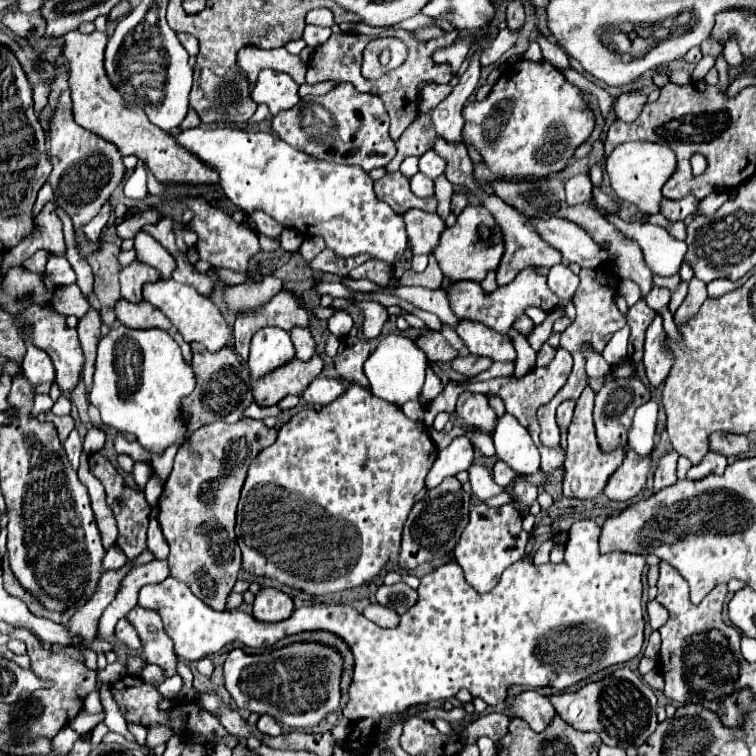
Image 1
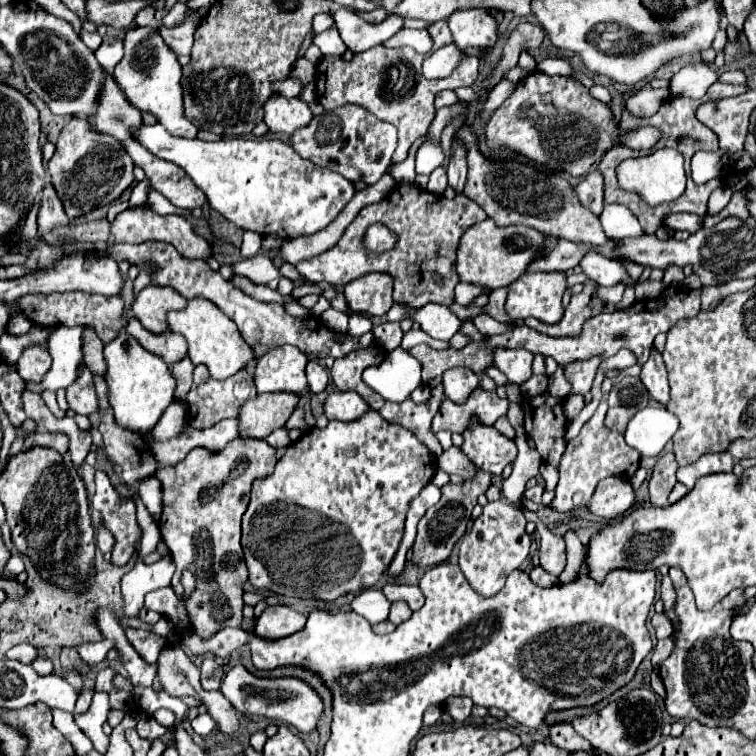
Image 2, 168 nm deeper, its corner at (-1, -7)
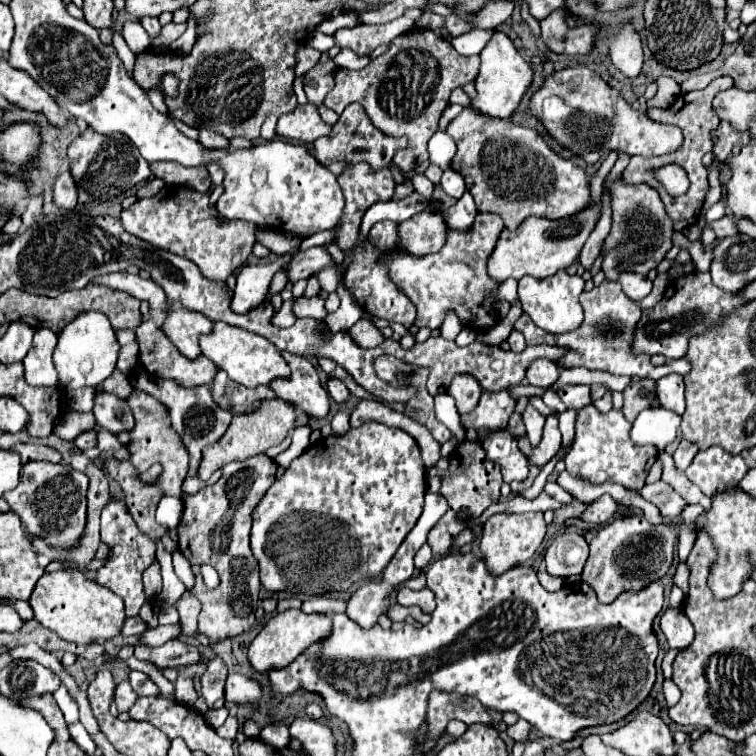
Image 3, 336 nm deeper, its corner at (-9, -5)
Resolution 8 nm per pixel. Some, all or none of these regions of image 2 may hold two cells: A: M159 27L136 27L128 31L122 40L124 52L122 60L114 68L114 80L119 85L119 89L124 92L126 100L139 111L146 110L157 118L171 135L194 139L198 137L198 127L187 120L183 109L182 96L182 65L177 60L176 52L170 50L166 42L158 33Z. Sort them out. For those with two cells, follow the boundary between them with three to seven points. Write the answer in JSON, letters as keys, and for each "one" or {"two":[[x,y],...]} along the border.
{"A":"one"}

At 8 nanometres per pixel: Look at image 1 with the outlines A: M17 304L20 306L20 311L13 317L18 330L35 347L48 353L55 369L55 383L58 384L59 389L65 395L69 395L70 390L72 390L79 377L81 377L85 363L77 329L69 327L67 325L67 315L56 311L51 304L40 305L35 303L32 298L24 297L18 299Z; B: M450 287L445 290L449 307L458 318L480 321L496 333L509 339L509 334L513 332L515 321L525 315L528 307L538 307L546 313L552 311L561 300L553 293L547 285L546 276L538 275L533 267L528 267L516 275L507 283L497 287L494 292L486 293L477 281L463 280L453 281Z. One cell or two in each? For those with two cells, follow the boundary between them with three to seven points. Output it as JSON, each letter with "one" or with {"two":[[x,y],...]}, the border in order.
{"A":"one","B":"one"}

